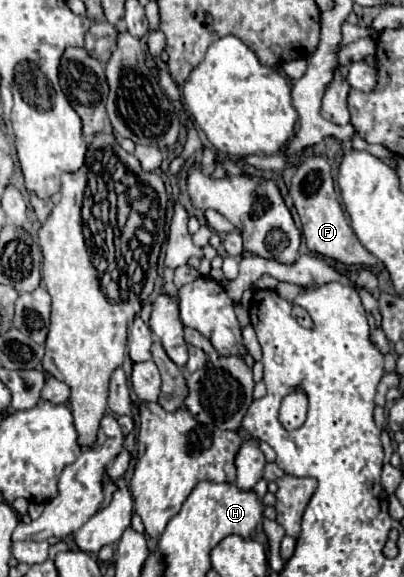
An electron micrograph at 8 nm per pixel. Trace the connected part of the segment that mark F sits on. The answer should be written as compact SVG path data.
M309 156L305 158L293 180L291 180L291 188L289 194L295 202L295 208L299 212L299 220L301 220L301 228L307 240L307 248L311 252L329 256L337 262L349 264L349 266L375 266L375 256L371 252L365 250L365 246L359 242L359 238L355 236L351 224L347 222L341 204L337 202L337 194L333 188L333 178L331 178L331 168L327 164L325 158L321 156Z

